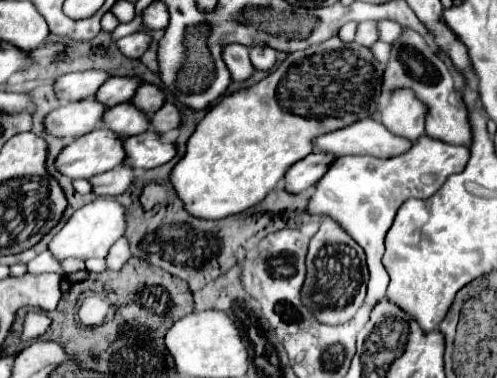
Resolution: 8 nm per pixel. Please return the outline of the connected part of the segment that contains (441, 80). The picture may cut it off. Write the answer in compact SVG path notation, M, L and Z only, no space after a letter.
M402 28L402 36L392 44L390 60L386 62L386 72L382 76L382 92L390 94L394 88L410 88L422 104L428 106L426 112L426 134L448 144L464 144L470 146L470 124L468 124L468 110L462 102L462 94L456 88L454 76L446 62L438 58L434 48L426 44L418 32L410 28Z

